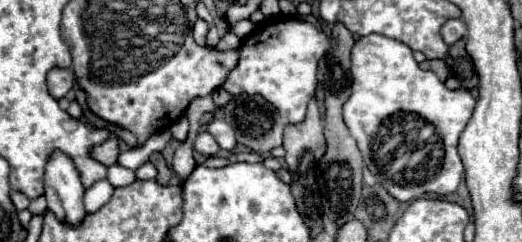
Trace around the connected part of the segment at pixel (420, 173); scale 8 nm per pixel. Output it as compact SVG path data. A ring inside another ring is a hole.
M369 34L359 38L351 50L351 60L353 92L343 106L343 118L351 136L357 140L365 166L371 170L377 182L399 202L417 200L425 194L455 192L463 176L463 164L457 154L457 140L473 114L477 98L471 96L471 92L465 88L449 90L435 72L419 68L413 52L403 46L403 42L383 34Z

